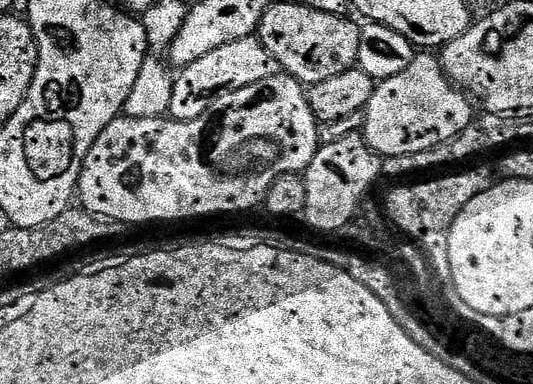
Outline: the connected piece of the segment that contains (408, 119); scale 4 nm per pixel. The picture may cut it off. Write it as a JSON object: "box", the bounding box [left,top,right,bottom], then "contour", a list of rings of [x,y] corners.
{"box":[362,53,474,159],"contour":[[[417,53],[402,73],[375,84],[366,108],[362,134],[366,145],[384,159],[402,157],[406,153],[422,153],[440,143],[450,142],[472,124],[474,112],[471,101],[449,79],[435,54]]]}

